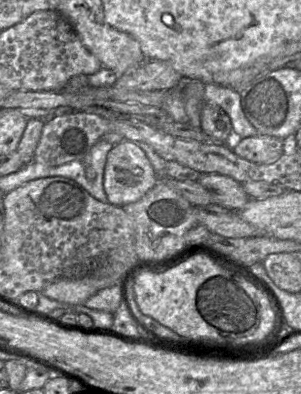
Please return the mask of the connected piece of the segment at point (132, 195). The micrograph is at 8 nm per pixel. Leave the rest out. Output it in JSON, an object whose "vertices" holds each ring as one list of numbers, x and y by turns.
{"vertices":[[123,140,108,152,103,187,110,204,125,206,136,202,158,181,148,157,137,143]]}

